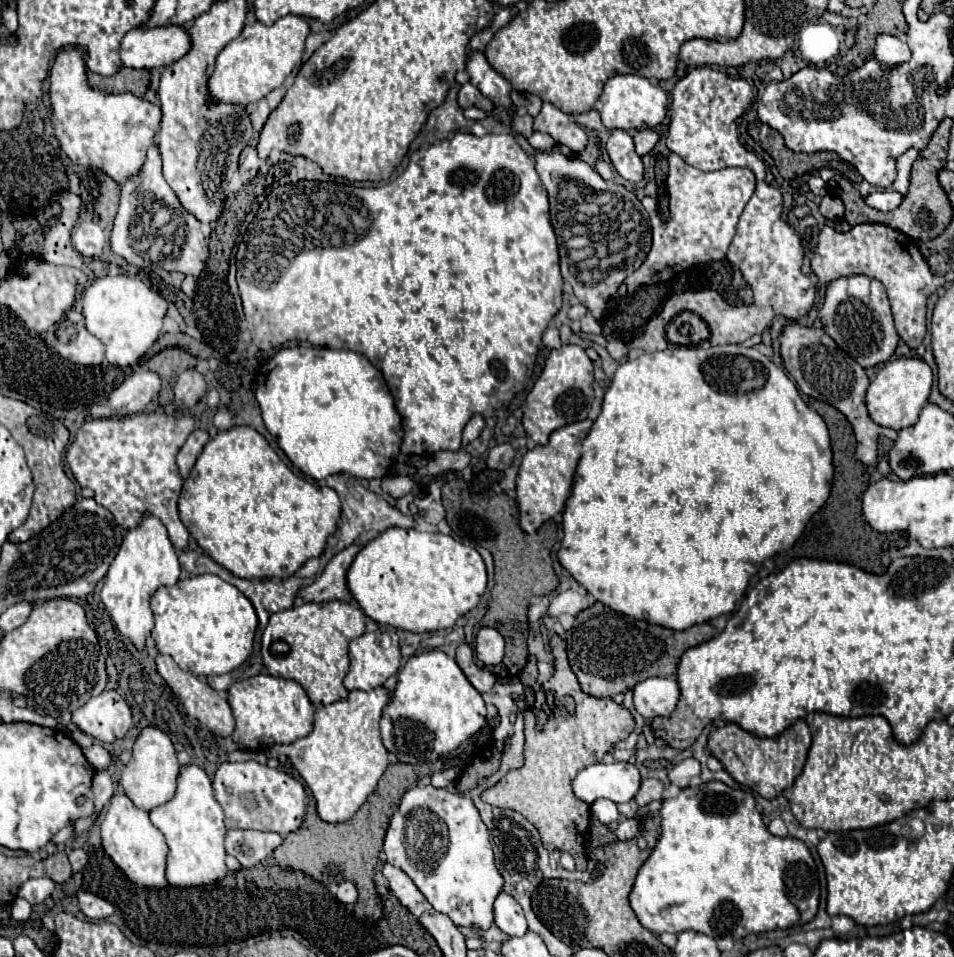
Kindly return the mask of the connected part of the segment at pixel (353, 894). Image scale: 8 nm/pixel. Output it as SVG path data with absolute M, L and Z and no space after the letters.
M341 882L337 888L337 900L343 904L355 904L357 902L357 890L353 882Z

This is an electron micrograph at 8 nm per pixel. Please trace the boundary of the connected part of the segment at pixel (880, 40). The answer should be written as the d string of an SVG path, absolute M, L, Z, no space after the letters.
M879 34L875 44L875 58L881 62L883 68L893 68L897 64L903 64L911 58L909 48L897 48L897 38L889 34Z

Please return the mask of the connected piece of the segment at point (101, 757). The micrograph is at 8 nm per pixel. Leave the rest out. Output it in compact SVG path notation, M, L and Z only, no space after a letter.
M95 742L91 748L85 748L83 754L85 754L85 758L89 760L89 764L95 766L95 768L107 768L107 766L111 764L109 752L107 752L101 744L97 744L97 742Z

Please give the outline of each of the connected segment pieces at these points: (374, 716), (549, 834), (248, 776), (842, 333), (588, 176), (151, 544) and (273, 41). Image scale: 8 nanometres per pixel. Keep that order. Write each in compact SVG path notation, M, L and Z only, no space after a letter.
M381 686L371 692L353 690L343 702L319 706L311 734L287 746L285 754L309 786L321 820L331 824L349 820L375 790L389 764L387 750L379 736L379 718L387 702L389 694Z
M549 634L551 654L555 658L555 672L549 678L549 688L555 700L571 696L575 700L575 714L569 714L561 704L561 718L551 718L549 724L539 724L539 718L525 718L525 764L517 770L507 772L495 786L481 794L481 800L497 806L521 812L541 834L541 842L549 850L565 850L575 862L577 870L587 868L583 852L589 832L589 804L575 798L571 790L571 778L589 764L597 764L617 744L625 740L635 722L629 710L615 704L611 698L593 698L579 688L579 682L569 668L565 642L557 634Z
M223 762L213 778L215 798L225 812L227 828L251 828L287 836L295 832L305 816L305 788L293 776L259 762Z
M837 278L827 284L825 304L821 308L821 322L825 332L863 368L873 368L887 362L899 342L899 334L893 326L889 298L885 286L879 280L871 280L869 296L855 298L847 294L847 278Z
M537 152L535 168L545 190L549 192L551 224L555 228L561 254L561 274L571 284L577 300L587 306L599 320L603 316L607 300L617 294L621 282L643 264L645 256L651 250L649 214L633 192L615 182L605 182L589 164L581 160L567 160L559 152Z
M143 514L135 528L129 528L121 548L105 576L101 588L101 602L109 612L119 634L129 638L137 648L145 646L145 640L153 628L153 614L149 608L149 598L159 586L173 586L179 580L181 568L177 552L167 536L165 526L153 514Z
M285 16L271 26L259 22L247 24L241 36L231 40L219 52L215 70L207 84L209 100L237 106L249 106L253 102L259 102L271 90L285 84L295 64L301 62L307 36L309 36L309 26L303 16Z

